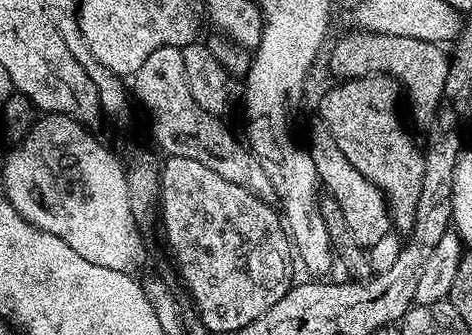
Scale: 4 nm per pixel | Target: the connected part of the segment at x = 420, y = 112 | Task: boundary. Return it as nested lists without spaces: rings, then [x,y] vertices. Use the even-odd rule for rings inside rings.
[[[354,29],[351,35],[346,35],[330,51],[330,71],[335,75],[335,80],[345,81],[347,79],[361,79],[363,77],[373,76],[375,73],[381,73],[383,76],[391,77],[395,75],[400,82],[406,86],[406,91],[410,94],[410,103],[414,106],[412,109],[412,119],[430,119],[430,107],[435,107],[434,99],[443,102],[444,95],[438,92],[438,63],[448,61],[443,48],[436,43],[425,43],[412,37],[392,37],[384,33],[375,31],[364,31]]]

